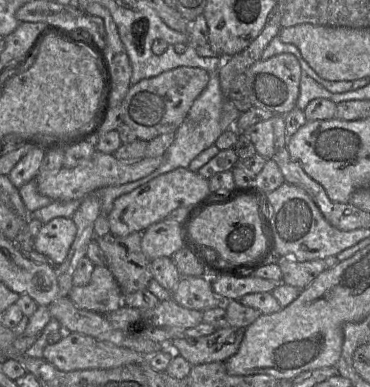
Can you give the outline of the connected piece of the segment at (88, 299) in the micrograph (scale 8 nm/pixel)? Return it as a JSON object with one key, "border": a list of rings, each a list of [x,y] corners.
{"border":[[[95,265],[89,282],[73,286],[68,297],[79,308],[99,314],[114,311],[122,304],[121,289],[106,265]]]}

